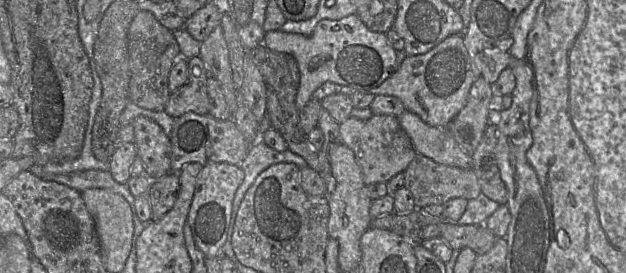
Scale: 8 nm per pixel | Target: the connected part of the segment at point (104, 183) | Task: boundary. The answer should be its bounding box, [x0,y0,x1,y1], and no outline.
[29,165,135,212]

